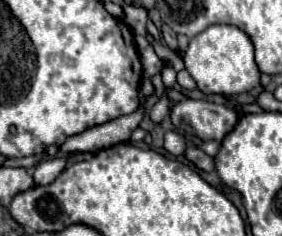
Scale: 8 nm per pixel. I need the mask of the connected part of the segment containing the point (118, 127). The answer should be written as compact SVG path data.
M143 109L133 111L129 115L123 115L119 119L107 121L103 125L91 127L79 135L69 137L60 149L73 153L73 151L83 151L83 153L95 153L99 149L107 149L107 145L117 145L123 141L129 141L131 131L141 123Z

